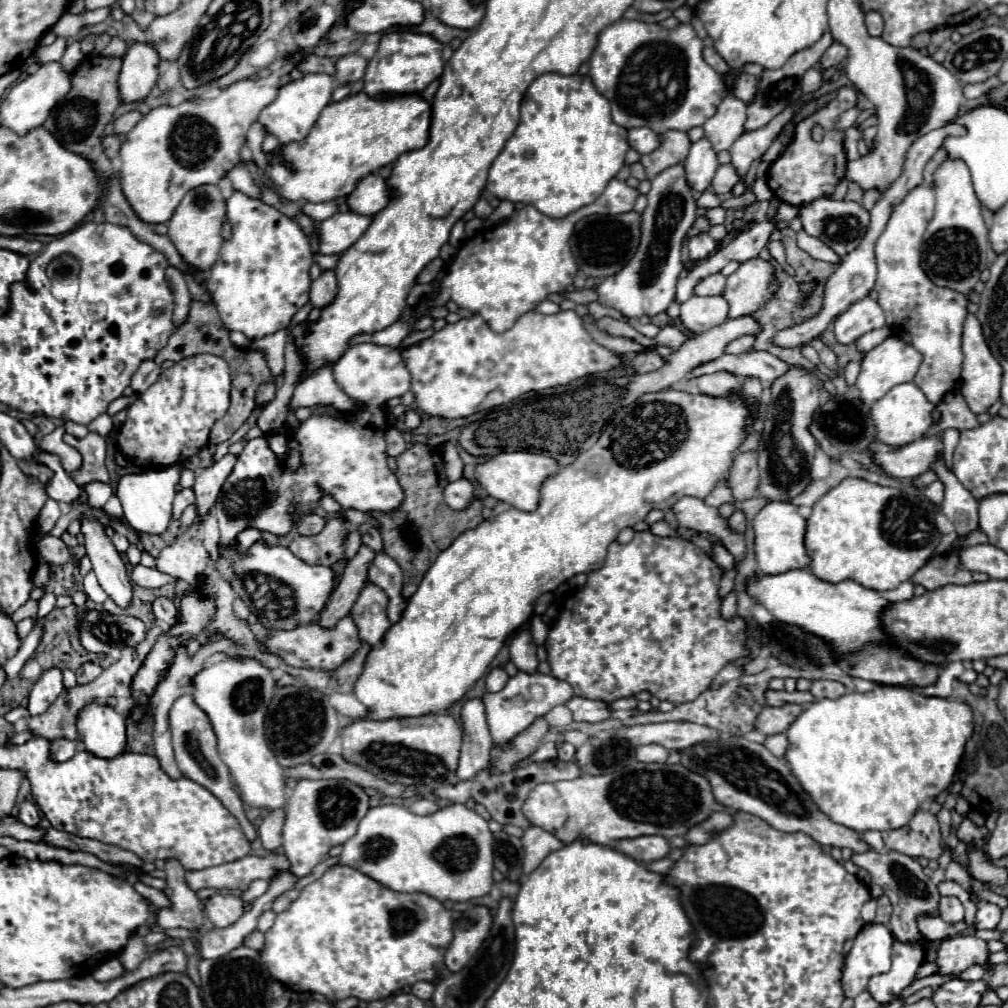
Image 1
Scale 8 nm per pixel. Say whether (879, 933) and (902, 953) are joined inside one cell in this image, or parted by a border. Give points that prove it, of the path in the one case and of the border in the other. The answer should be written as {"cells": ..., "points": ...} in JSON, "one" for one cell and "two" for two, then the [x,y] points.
{"cells":"two","points":[[867,991],[869,980],[873,976],[876,976],[877,974],[884,974],[885,972],[889,972],[889,970],[891,969],[892,947],[894,939]]}

